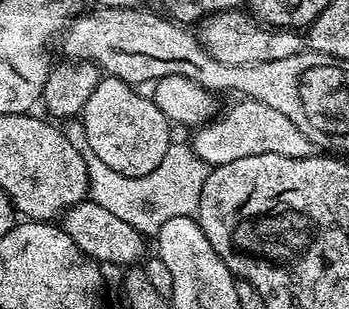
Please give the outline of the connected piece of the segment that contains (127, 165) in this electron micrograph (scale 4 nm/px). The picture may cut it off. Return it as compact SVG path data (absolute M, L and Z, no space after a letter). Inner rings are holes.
M103 77L85 104L80 119L88 144L106 166L124 176L150 174L171 146L171 123L151 97L138 94L135 87L118 78Z

